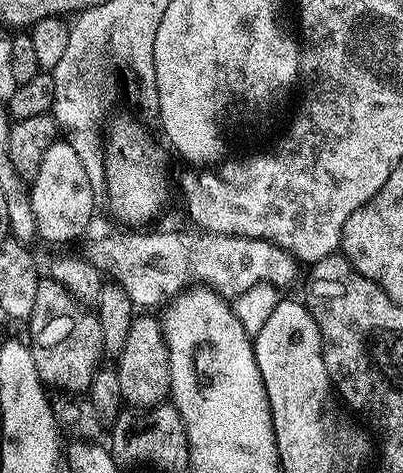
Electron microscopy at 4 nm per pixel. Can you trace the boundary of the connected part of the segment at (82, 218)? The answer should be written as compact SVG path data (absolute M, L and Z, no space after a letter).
M58 139L47 149L46 155L42 155L38 175L30 181L30 192L36 231L41 242L78 240L87 231L96 213L97 190L90 187L90 178L67 139Z

